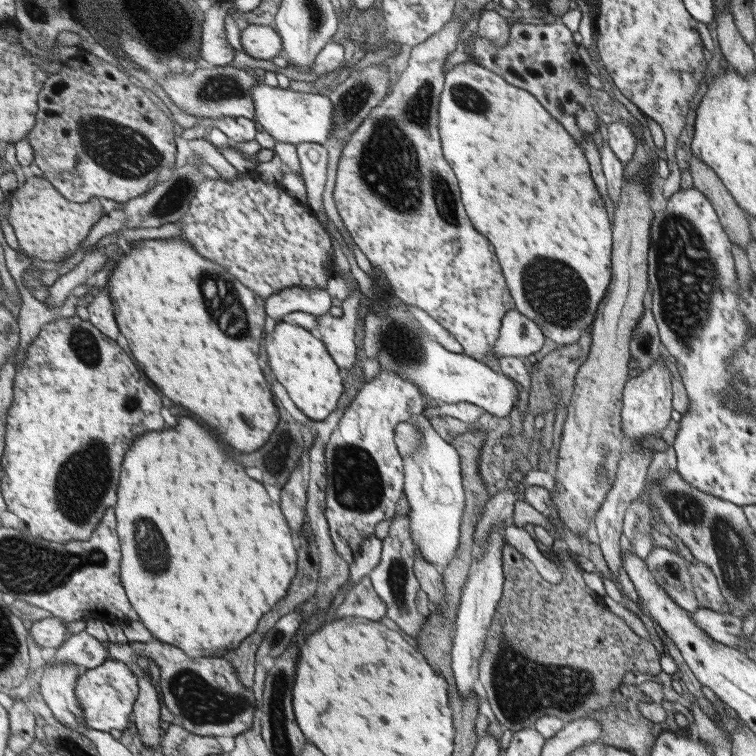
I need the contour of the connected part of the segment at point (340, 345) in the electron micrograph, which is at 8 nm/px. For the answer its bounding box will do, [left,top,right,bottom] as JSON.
[316,302,357,370]

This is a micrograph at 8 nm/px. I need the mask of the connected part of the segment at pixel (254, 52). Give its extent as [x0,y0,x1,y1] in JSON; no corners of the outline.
[241,25,282,61]

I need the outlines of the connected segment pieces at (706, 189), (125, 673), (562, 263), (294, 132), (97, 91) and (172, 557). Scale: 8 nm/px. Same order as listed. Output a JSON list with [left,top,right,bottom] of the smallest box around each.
[[689,154,753,250],[75,659,139,732],[438,61,611,346],[251,83,333,145],[27,50,177,206],[115,418,295,657]]

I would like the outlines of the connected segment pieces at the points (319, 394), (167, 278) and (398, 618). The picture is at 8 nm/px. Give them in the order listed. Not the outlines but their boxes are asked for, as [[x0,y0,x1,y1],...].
[[263,321,341,420],[108,238,277,454],[368,514,427,636]]

